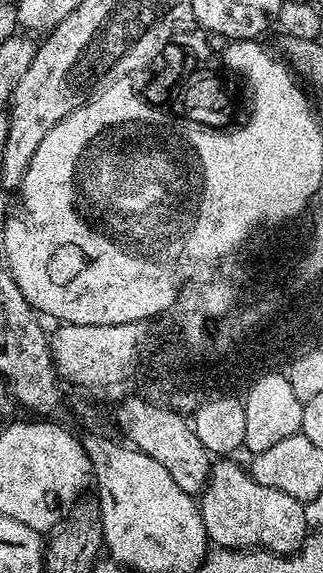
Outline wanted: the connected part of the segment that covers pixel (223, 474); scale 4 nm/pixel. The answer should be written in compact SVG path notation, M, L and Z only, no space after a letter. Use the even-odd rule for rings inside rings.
M217 460L209 472L209 485L199 498L205 535L214 547L227 550L270 550L273 554L295 554L307 537L305 508L295 496L267 488L233 460Z

